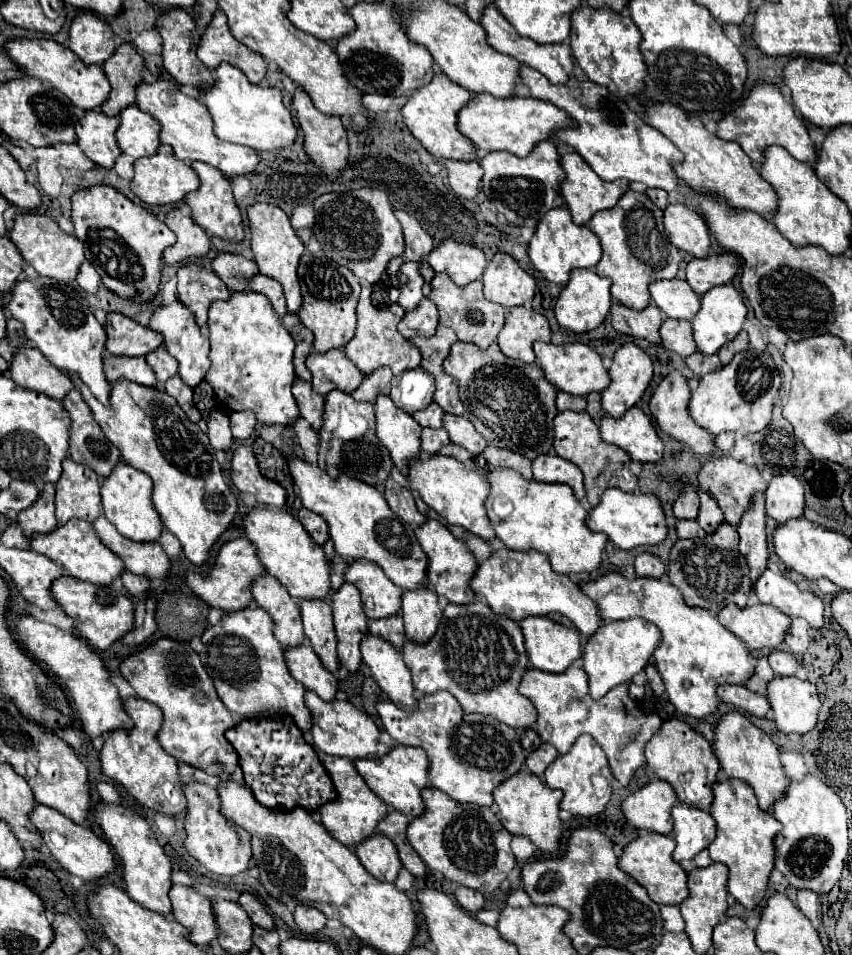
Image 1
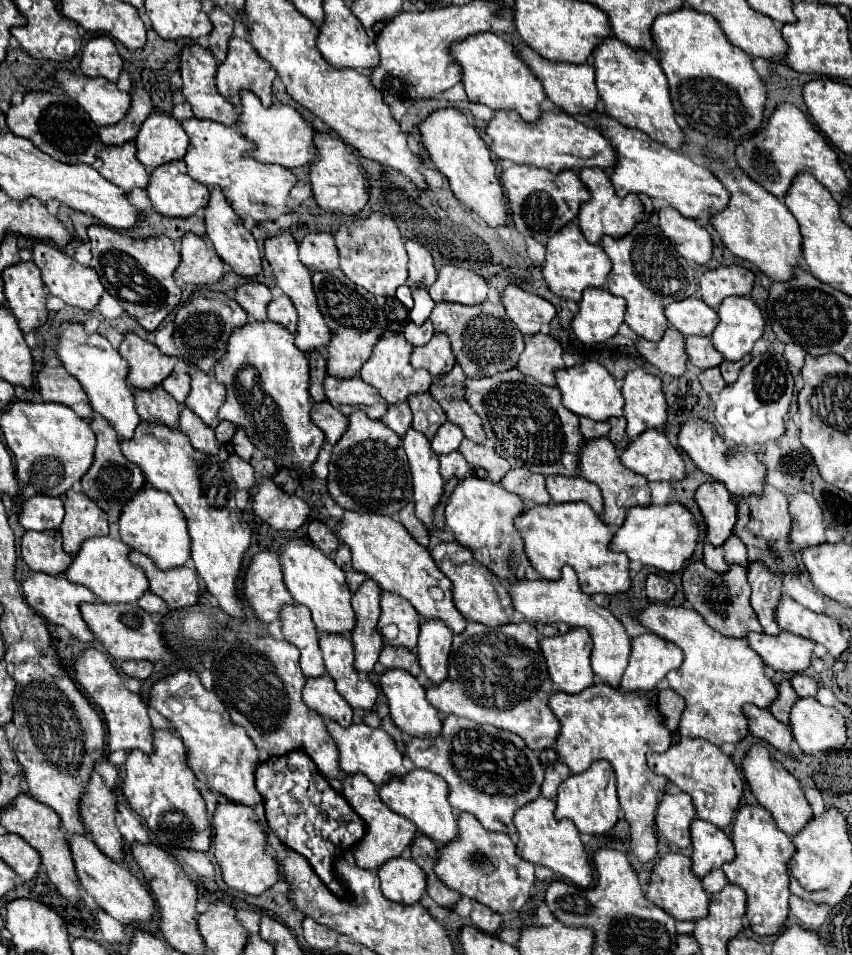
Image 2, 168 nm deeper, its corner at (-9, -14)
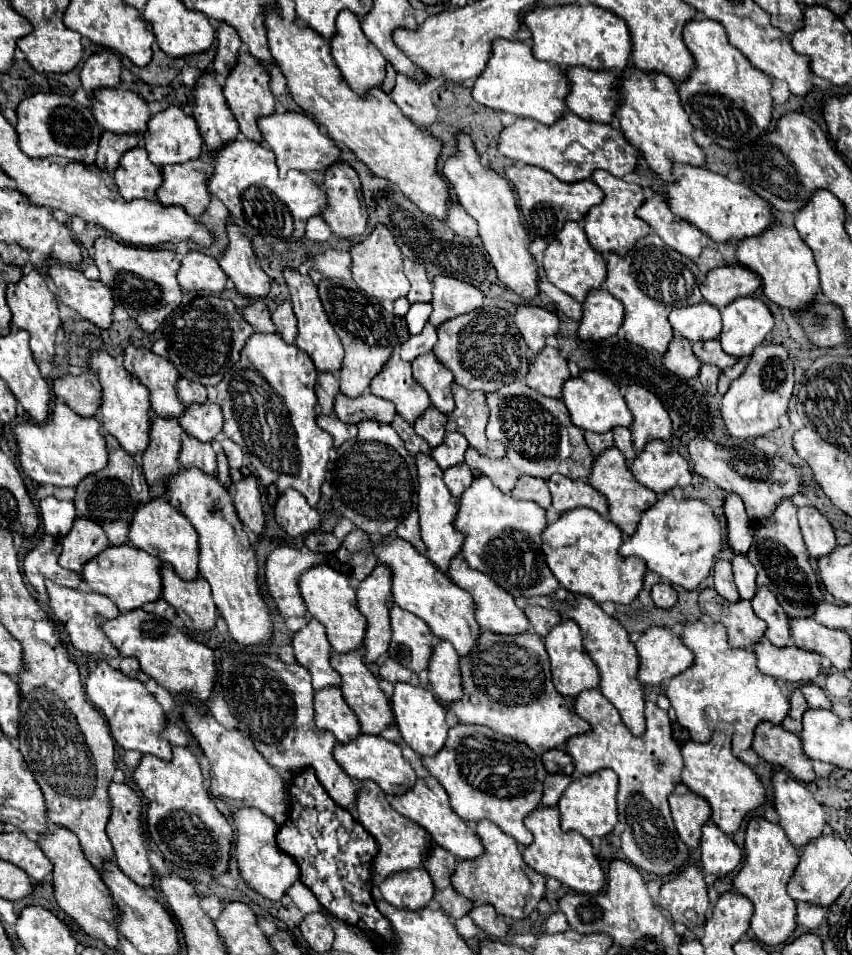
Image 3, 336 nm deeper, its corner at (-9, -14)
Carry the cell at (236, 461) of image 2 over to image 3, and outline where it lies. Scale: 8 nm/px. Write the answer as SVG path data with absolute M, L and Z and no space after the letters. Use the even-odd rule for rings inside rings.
M243 476L237 484L235 484L237 492L235 492L235 508L237 514L241 518L241 522L247 524L247 528L255 534L263 532L265 526L265 516L263 516L263 508L261 508L261 494L259 494L259 486L257 486L257 478L255 476Z

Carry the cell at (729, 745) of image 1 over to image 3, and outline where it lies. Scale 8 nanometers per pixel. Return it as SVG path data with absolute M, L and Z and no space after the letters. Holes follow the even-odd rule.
M775 770L771 776L771 784L773 784L773 808L779 814L779 826L785 830L787 838L791 840L791 844L795 848L803 848L809 840L817 838L823 832L825 826L825 812L821 808L821 804L811 796L811 792L801 784L795 782L793 776L789 776L789 772L785 770Z

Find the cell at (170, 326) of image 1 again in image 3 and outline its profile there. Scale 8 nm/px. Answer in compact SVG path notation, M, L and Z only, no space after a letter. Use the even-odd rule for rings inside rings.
M215 402L191 404L179 418L179 424L189 436L195 436L201 442L211 442L221 434L223 414Z

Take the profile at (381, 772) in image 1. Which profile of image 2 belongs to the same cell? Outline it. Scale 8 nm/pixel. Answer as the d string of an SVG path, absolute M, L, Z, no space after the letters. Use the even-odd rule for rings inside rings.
M413 770L403 778L391 780L379 788L381 800L397 814L405 816L407 820L415 822L417 828L429 836L435 842L441 842L441 846L449 844L451 840L457 840L457 818L453 814L453 808L447 800L447 782L427 770Z

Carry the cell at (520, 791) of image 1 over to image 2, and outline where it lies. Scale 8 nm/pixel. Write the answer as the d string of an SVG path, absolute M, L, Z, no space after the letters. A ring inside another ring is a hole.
M539 796L537 800L525 804L515 812L513 822L519 834L517 852L523 860L551 868L553 872L567 878L567 882L573 882L579 888L589 888L593 882L593 872L589 866L589 856L585 852L585 846L581 844L579 838L579 830L575 828L575 824L571 824L571 820L557 822L553 812L555 812L555 800L547 800L543 796Z

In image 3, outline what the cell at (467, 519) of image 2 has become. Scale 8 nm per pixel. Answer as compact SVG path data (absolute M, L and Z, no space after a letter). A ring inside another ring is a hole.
M479 476L471 482L467 492L459 498L459 510L455 514L455 528L465 536L461 556L473 570L479 570L493 578L513 596L549 596L559 586L555 576L545 564L541 552L541 530L547 526L545 510L535 502L515 500L511 494L503 494L487 476Z

